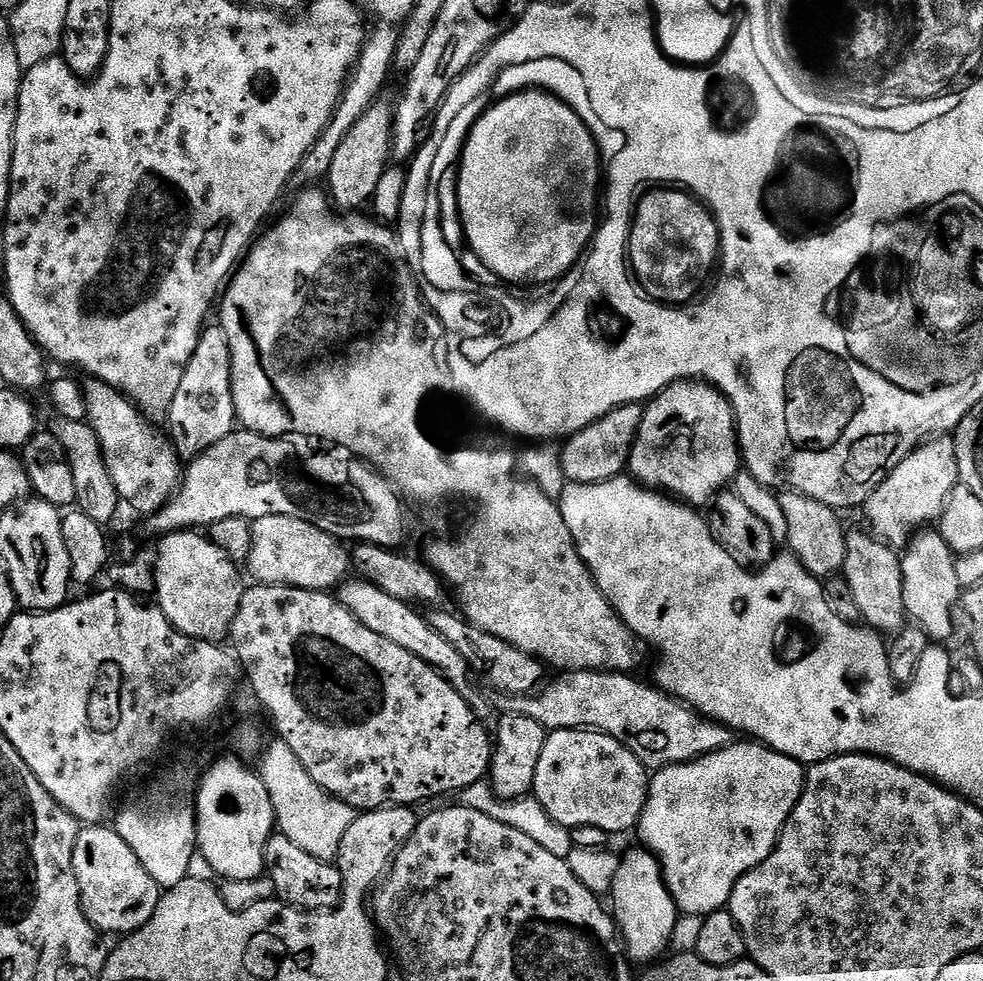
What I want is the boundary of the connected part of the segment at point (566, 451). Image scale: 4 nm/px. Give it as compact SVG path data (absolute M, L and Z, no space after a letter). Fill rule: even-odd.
M627 404L606 414L598 422L573 432L562 444L562 470L569 484L601 484L621 475L628 467L628 459L642 422L644 408Z

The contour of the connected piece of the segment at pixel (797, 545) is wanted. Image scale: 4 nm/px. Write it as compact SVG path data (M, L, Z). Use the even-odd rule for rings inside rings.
M784 490L779 493L782 511L786 513L787 547L799 558L810 574L827 578L844 571L848 532L840 521L841 513L801 492Z

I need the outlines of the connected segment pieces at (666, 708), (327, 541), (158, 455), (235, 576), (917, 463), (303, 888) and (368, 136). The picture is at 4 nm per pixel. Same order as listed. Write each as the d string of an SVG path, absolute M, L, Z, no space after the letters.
M566 672L552 685L541 687L531 696L500 696L500 712L517 712L534 718L548 732L583 728L601 732L626 746L649 770L671 764L685 764L733 743L734 733L725 724L715 724L674 696L661 692L651 683L635 680L627 672Z
M285 516L258 518L251 521L251 526L252 549L246 568L252 571L253 581L283 584L285 588L305 588L311 592L328 592L339 589L349 575L349 549L336 537L318 530L318 526Z
M88 378L85 381L82 387L86 422L94 434L98 434L98 442L106 458L106 470L110 470L110 478L114 478L121 501L141 512L141 517L153 516L176 495L182 483L182 460L177 456L171 439L163 431L160 433L152 425L155 423L129 397L101 380Z
M196 530L170 532L167 536L159 537L155 545L156 554L156 590L155 603L164 612L168 623L176 627L176 631L192 637L193 640L211 640L220 642L229 635L234 618L238 614L238 606L246 591L246 584L240 581L241 569L222 549L214 546L207 535L199 536Z
M942 434L921 444L891 471L879 484L878 490L874 490L874 494L870 494L868 501L863 504L862 513L868 519L867 527L877 540L889 548L907 548L917 532L939 521L959 479L957 448L953 437Z
M274 834L266 842L264 866L267 879L274 882L275 899L306 912L331 910L340 902L344 894L342 874L335 863L314 858L299 846L294 846L290 838Z
M384 98L377 100L375 104L370 106L370 110L366 110L366 114L362 114L362 118L358 118L358 122L354 122L353 128L350 129L350 134L346 134L342 146L338 146L338 151L334 154L334 163L330 165L330 170L326 177L326 191L337 209L363 209L360 207L363 204L365 207L371 201L374 190L378 187L379 180L382 179L382 174L390 166L394 108L391 103L388 105L386 100Z

